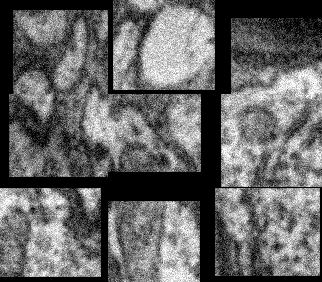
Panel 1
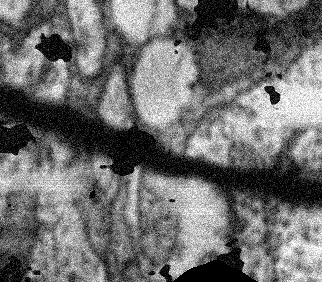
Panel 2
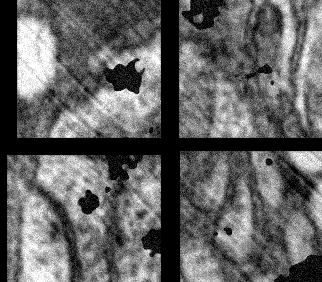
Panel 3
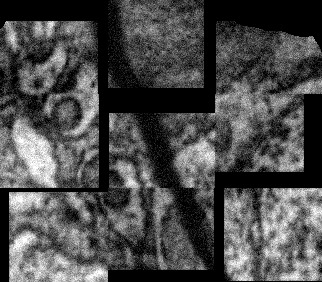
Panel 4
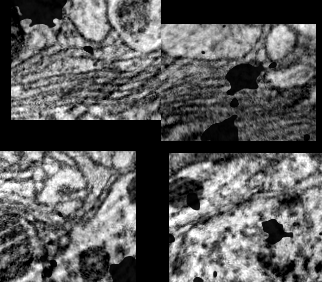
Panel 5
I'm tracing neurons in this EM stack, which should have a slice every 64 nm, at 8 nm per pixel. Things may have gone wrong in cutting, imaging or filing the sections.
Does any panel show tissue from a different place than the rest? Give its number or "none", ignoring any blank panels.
5

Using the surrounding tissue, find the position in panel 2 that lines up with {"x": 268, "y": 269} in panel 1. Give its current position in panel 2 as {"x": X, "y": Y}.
{"x": 277, "y": 246}

